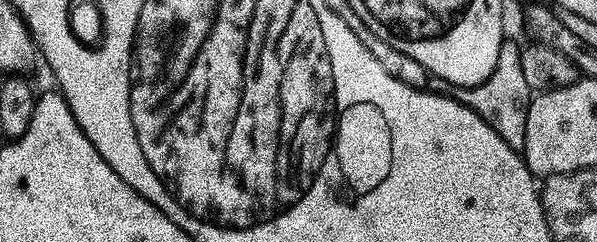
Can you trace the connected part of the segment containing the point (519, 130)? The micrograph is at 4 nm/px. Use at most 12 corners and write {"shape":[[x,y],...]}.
{"shape":[[505,40],[486,83],[450,96],[510,148],[526,147],[533,91]]}

